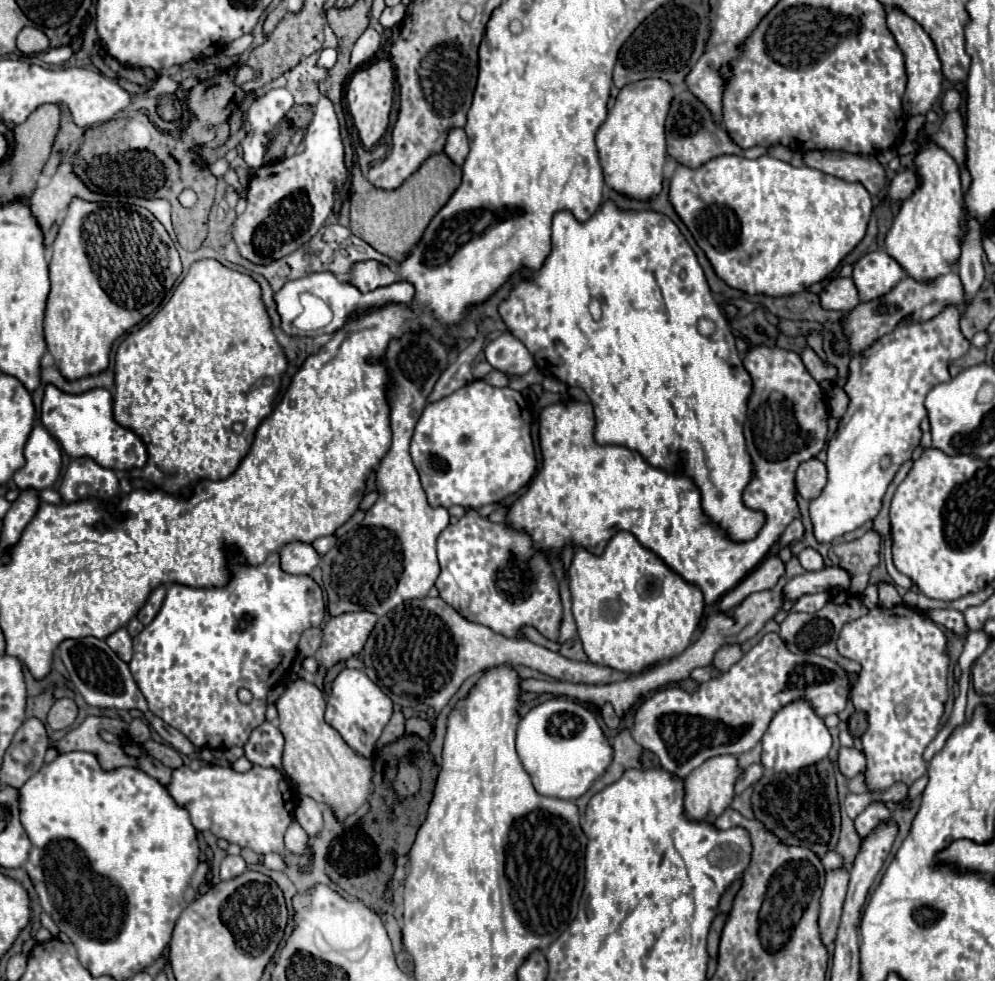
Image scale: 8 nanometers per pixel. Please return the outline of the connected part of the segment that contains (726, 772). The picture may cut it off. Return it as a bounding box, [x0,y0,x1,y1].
[685,755,743,821]

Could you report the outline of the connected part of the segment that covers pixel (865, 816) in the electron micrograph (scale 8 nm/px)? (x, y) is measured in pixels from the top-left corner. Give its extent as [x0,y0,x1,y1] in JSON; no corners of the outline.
[855,801,891,839]

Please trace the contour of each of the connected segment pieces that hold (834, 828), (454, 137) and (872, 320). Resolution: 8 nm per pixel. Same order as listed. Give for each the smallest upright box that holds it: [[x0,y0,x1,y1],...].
[[751,759,841,857],[445,129,469,167],[835,271,967,353]]

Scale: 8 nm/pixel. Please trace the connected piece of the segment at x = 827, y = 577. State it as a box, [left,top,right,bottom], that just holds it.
[781,567,849,601]

